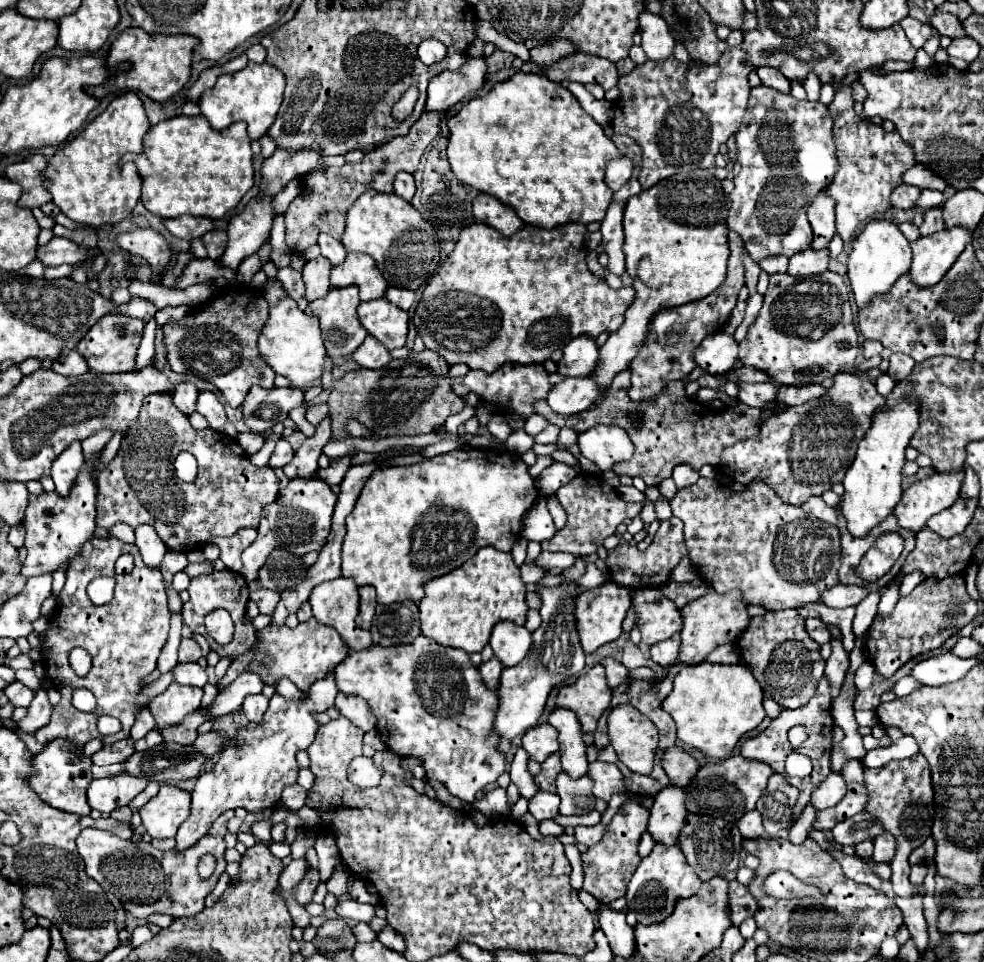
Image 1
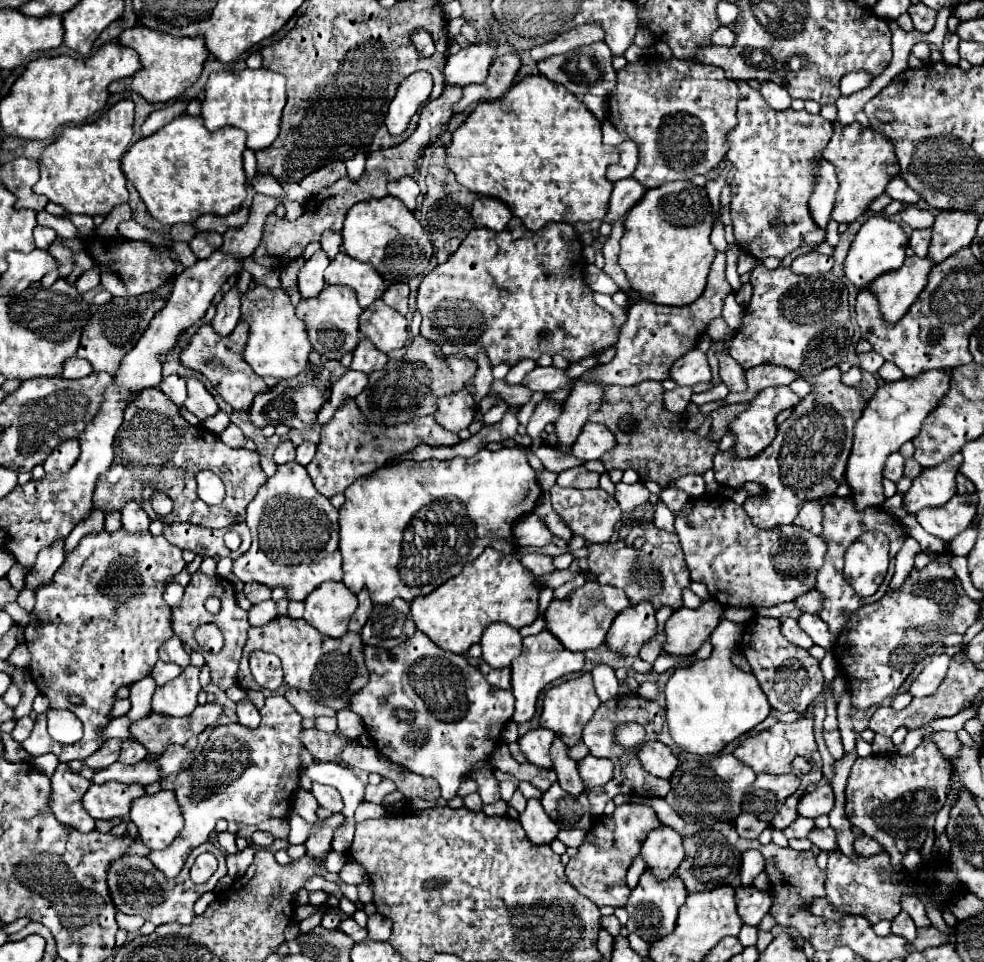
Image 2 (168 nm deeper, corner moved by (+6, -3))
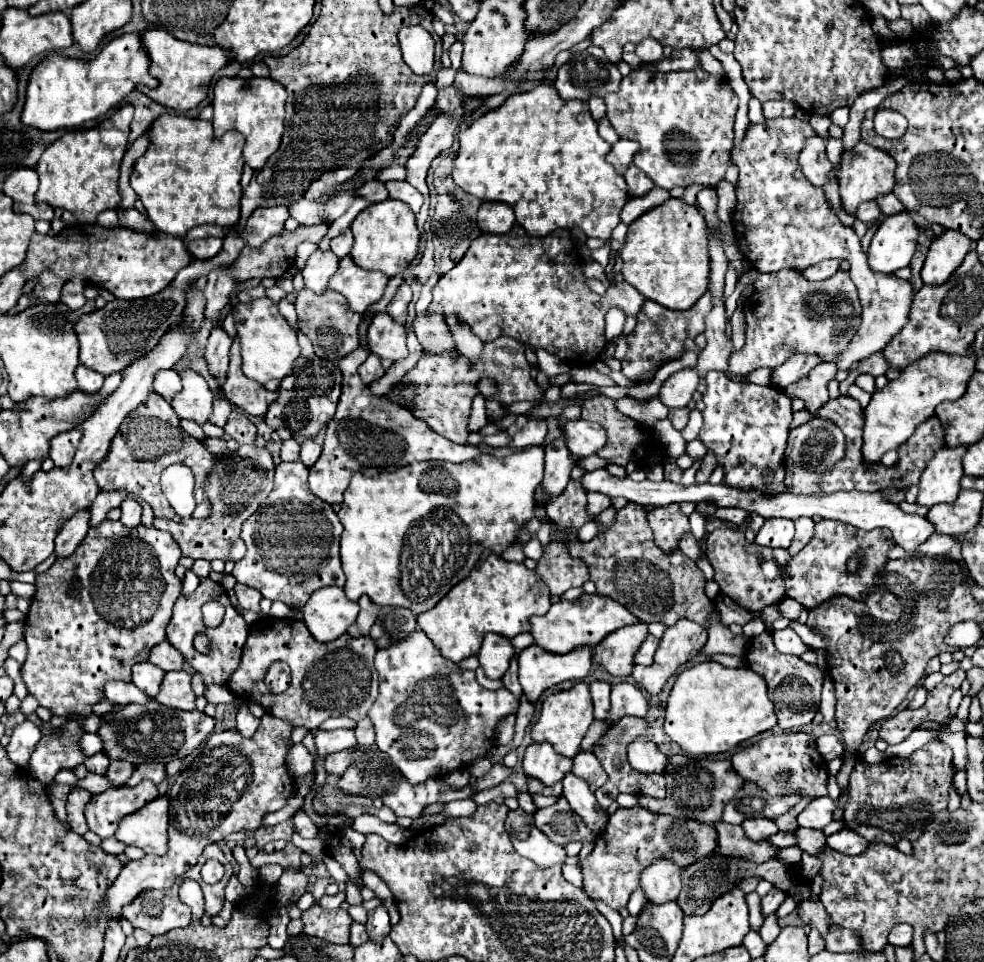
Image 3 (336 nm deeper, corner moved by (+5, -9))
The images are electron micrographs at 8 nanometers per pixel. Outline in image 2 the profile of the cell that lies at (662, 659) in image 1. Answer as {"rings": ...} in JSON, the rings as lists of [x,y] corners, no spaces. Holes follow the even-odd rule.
{"rings":[[[657,633],[653,639],[649,639],[641,651],[639,651],[639,657],[647,663],[655,663],[655,659],[661,655],[661,643],[663,643],[663,633]]]}

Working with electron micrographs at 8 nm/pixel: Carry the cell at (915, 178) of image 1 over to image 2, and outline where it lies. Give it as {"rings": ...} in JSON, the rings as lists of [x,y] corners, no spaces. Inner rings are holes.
{"rings":[[[895,177],[893,181],[889,181],[885,193],[895,201],[903,201],[905,205],[919,201],[919,195],[909,185],[905,185],[905,181],[901,181],[901,177]]]}

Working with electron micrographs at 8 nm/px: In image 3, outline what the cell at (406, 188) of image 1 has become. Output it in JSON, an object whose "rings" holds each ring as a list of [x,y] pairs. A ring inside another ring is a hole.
{"rings":[[[388,181],[386,189],[388,189],[390,199],[398,199],[398,201],[408,203],[414,213],[420,211],[420,207],[424,203],[424,195],[418,193],[414,187],[410,187],[410,183],[406,183],[406,181]]]}

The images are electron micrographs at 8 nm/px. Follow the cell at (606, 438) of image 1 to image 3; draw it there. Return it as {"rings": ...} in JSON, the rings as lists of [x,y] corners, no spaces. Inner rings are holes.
{"rings":[[[566,421],[560,427],[566,435],[566,445],[574,457],[590,457],[606,445],[606,431],[590,421]]]}

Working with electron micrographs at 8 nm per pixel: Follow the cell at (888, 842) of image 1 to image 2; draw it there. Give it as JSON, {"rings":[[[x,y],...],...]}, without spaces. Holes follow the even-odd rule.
{"rings":[[[861,835],[861,837],[855,839],[855,849],[857,849],[857,855],[865,855],[865,857],[877,855],[877,853],[883,851],[877,841],[873,841],[871,837],[865,837],[865,835]]]}

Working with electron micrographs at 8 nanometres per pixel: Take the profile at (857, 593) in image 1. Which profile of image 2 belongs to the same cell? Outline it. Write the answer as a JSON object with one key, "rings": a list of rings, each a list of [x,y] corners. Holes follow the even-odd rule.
{"rings":[[[811,589],[809,593],[803,593],[801,597],[797,597],[797,601],[793,601],[797,605],[797,609],[801,613],[819,613],[821,611],[821,603],[823,603],[823,595],[815,589]]]}

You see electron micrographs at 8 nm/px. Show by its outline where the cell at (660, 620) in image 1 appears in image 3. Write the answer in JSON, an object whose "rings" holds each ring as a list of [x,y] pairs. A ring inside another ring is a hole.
{"rings":[[[636,623],[634,627],[622,627],[622,631],[614,631],[594,647],[594,659],[610,673],[618,677],[626,677],[632,673],[634,655],[640,649],[642,641],[648,635],[646,623]]]}

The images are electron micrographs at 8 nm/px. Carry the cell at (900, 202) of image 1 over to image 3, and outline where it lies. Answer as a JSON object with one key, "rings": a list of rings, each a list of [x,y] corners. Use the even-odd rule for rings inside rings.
{"rings":[[[866,201],[866,203],[860,203],[860,207],[858,207],[858,219],[860,221],[866,221],[866,223],[870,223],[870,221],[878,221],[880,219],[880,207],[878,207],[878,203],[876,201]]]}

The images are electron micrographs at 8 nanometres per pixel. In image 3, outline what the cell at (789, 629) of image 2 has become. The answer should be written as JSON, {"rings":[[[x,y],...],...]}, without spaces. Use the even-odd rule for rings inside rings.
{"rings":[[[792,627],[780,629],[780,631],[772,631],[772,639],[774,645],[780,653],[788,653],[788,655],[802,655],[808,651],[808,645],[802,643],[802,639],[792,631]]]}

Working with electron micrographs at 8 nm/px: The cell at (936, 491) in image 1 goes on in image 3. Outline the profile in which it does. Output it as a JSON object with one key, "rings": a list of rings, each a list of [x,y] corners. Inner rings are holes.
{"rings":[[[942,447],[926,465],[920,477],[920,493],[916,505],[932,507],[936,503],[954,503],[960,491],[962,479],[962,455],[964,447]]]}

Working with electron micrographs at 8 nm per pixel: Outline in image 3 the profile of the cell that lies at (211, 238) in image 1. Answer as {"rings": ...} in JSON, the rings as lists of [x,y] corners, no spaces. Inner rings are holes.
{"rings":[[[206,237],[206,239],[188,243],[188,251],[192,253],[194,259],[212,259],[214,255],[220,253],[220,249],[222,249],[220,237]]]}

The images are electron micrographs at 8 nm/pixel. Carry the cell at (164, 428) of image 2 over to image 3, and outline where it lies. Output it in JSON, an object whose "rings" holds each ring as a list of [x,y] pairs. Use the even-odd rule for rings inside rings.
{"rings":[[[150,393],[150,399],[142,403],[136,411],[132,411],[120,425],[120,431],[112,439],[108,457],[94,469],[94,479],[102,491],[132,491],[134,497],[144,499],[152,507],[154,517],[180,521],[180,517],[168,505],[160,489],[160,475],[170,463],[188,465],[196,477],[196,501],[198,501],[192,517],[208,519],[210,501],[204,493],[204,485],[208,483],[208,475],[214,471],[218,461],[220,459],[214,453],[210,453],[202,441],[188,437],[188,433],[180,427],[180,417],[174,413],[172,405],[158,393]]]}

